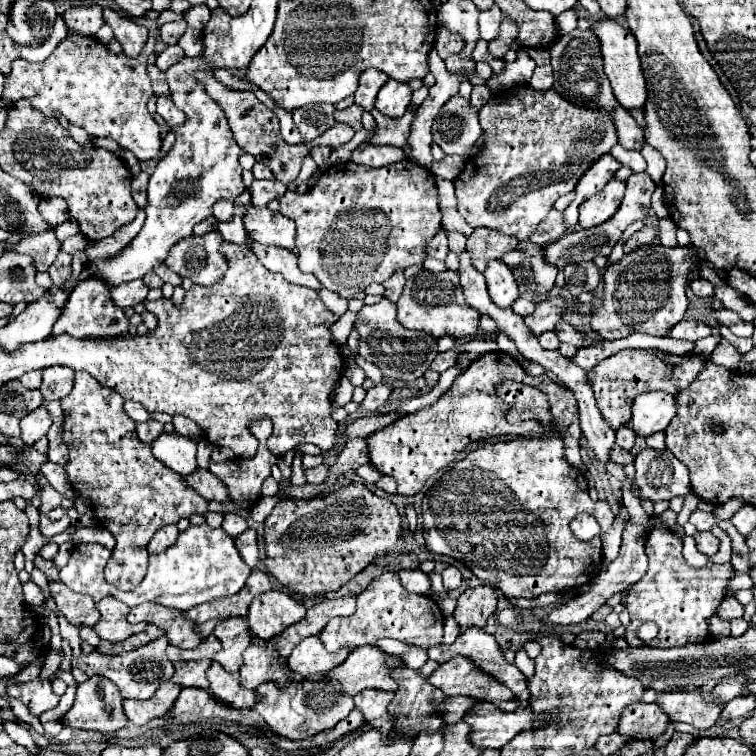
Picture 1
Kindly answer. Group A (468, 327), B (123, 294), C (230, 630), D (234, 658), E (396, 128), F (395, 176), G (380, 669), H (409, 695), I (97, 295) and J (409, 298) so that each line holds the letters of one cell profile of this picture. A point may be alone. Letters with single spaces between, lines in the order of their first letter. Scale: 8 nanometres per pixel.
A J
B
C D
E
F
G
H
I

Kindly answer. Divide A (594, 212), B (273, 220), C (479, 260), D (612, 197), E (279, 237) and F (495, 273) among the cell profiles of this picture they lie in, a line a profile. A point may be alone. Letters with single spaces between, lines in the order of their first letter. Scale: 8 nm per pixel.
A D
B E
C
F

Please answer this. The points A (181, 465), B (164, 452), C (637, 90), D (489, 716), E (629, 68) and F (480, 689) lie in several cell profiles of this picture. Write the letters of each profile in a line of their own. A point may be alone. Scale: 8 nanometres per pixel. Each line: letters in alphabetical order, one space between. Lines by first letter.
A B
C E
D
F

